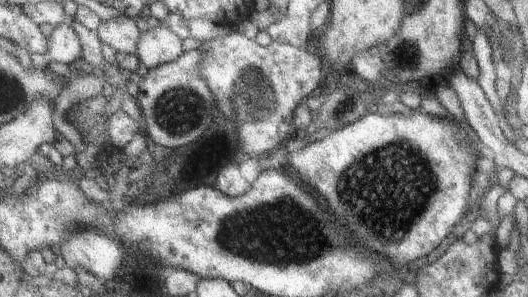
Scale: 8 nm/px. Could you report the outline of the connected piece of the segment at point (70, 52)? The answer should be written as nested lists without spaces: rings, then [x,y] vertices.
[[[70,23],[55,27],[49,39],[50,44],[47,53],[50,60],[72,65],[84,58],[82,39]]]

